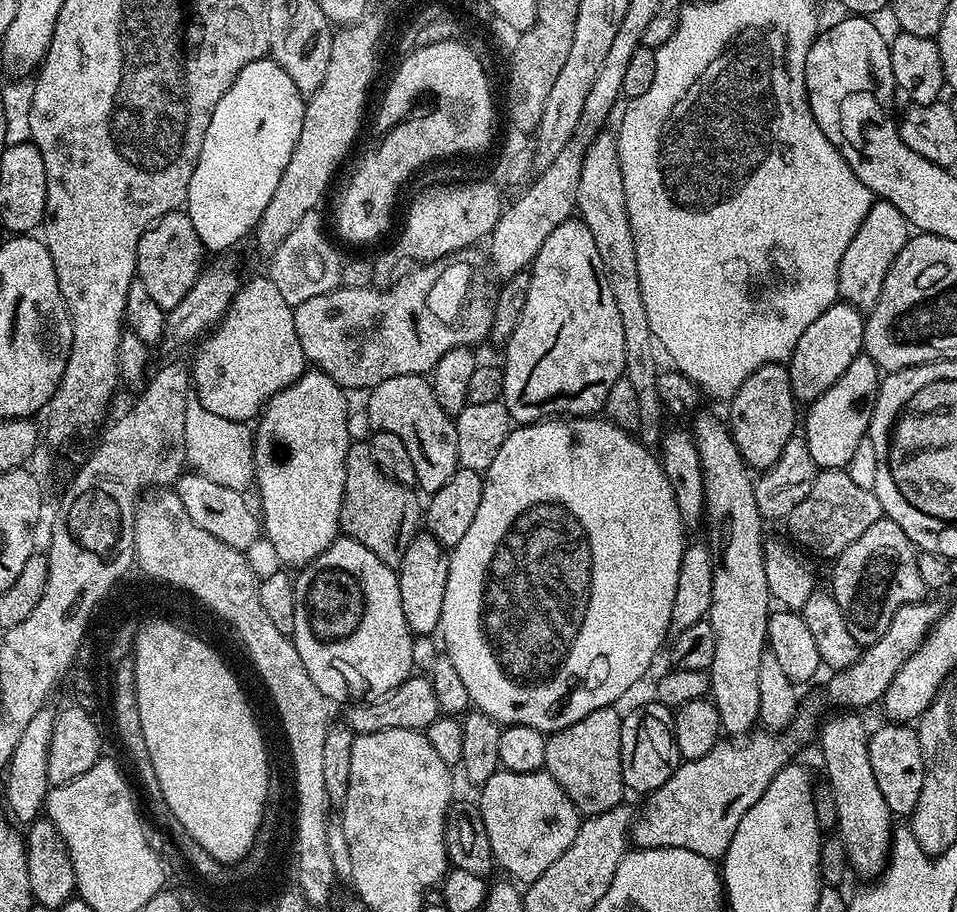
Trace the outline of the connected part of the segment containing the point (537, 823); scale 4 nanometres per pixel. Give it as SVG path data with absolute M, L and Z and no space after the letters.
M497 770L497 772L482 785L479 792L480 800L478 799L478 807L480 809L480 813L482 814L482 822L486 822L486 835L490 837L490 850L492 851L493 861L495 861L499 867L501 864L501 866L509 872L505 873L507 873L509 877L515 878L521 885L527 886L532 884L539 876L546 874L546 869L550 867L553 862L558 862L558 858L562 858L562 854L566 850L566 846L570 846L570 842L574 842L574 838L580 829L580 822L582 819L580 811L576 809L574 802L570 802L570 798L562 790L562 786L558 786L558 782L554 782L554 778L546 770L531 772L530 774L518 774L517 772Z

